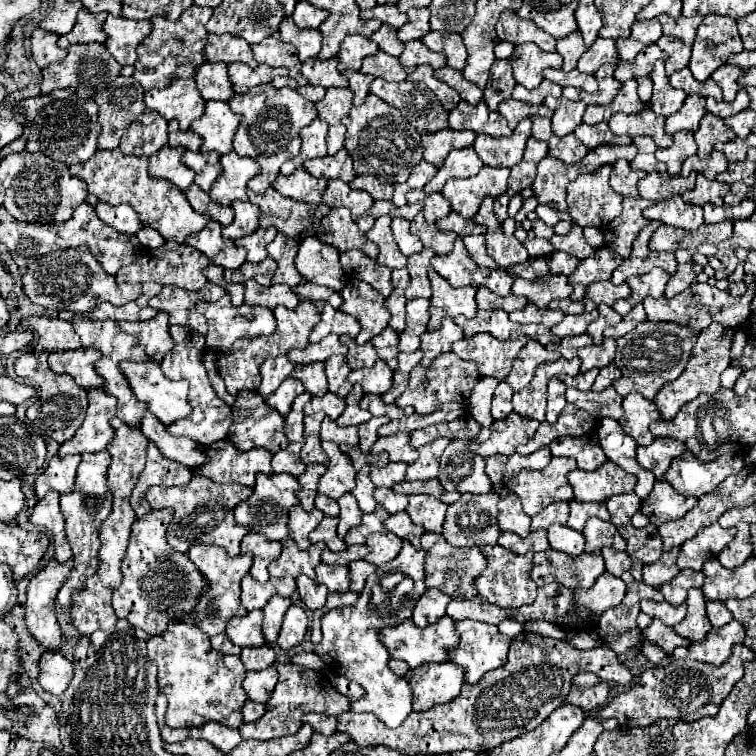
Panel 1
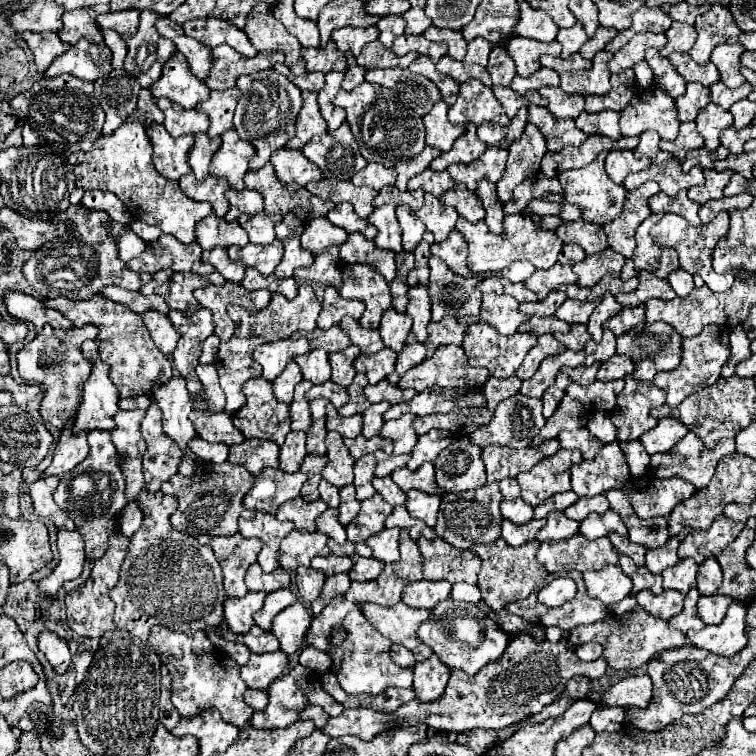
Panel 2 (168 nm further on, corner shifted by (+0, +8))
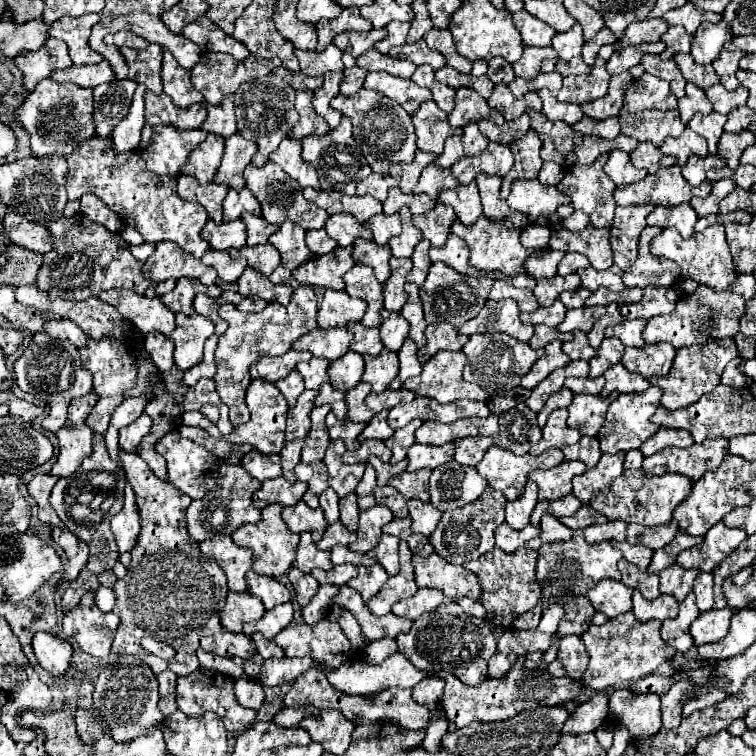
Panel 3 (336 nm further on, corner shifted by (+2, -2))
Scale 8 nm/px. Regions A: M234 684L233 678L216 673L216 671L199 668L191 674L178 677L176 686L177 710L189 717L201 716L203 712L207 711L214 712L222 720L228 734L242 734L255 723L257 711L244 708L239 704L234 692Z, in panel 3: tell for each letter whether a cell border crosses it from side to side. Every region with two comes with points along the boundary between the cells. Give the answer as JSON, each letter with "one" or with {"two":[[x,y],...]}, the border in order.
{"A":"one"}

